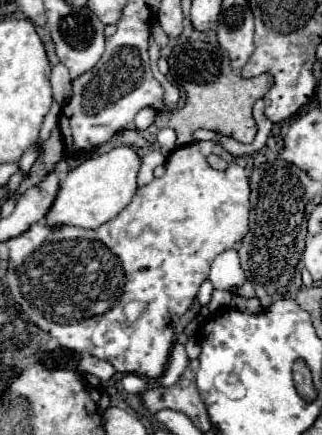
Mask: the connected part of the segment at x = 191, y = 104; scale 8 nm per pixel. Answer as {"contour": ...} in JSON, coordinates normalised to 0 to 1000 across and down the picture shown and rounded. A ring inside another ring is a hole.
{"contour":[[[593,71],[581,85],[537,103],[525,126],[525,177],[531,186],[581,218],[575,246],[537,260],[500,260],[481,274],[481,287],[506,297],[525,278],[525,292],[550,306],[550,333],[581,333],[599,324],[612,297],[655,297],[693,310],[711,310],[748,329],[780,329],[798,310],[798,287],[786,274],[786,241],[842,205],[842,172],[817,168],[792,182],[755,182],[717,159],[717,136],[705,117],[674,113],[674,90],[649,76]]]}

